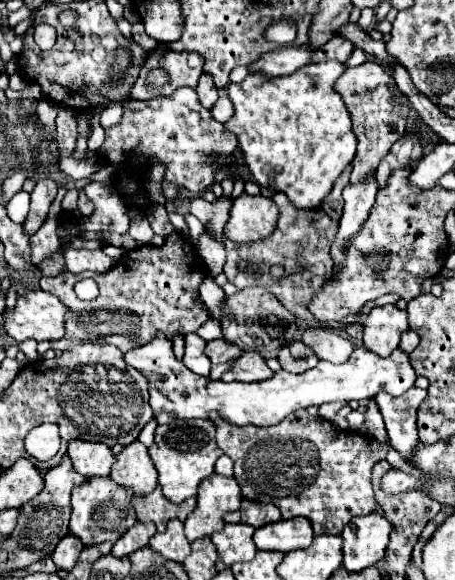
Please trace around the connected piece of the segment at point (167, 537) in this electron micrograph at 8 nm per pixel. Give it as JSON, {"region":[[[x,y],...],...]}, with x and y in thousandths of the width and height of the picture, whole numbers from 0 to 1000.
{"region":[[[393,895],[371,898],[367,912],[358,919],[345,919],[327,933],[327,943],[389,971],[402,971],[402,964],[420,953],[420,940],[415,940],[411,926],[402,922],[402,902]]]}

